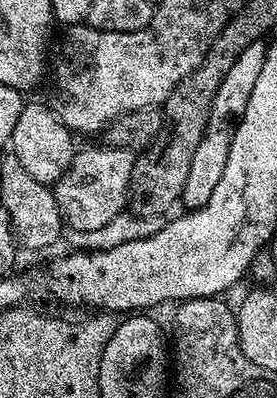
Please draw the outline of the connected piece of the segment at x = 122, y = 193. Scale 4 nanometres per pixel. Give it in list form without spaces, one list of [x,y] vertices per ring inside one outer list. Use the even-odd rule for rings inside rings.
[[[79,147],[74,153],[74,161],[69,170],[53,185],[54,197],[67,229],[101,233],[102,228],[123,215],[127,207],[135,153],[129,148],[97,147]]]

